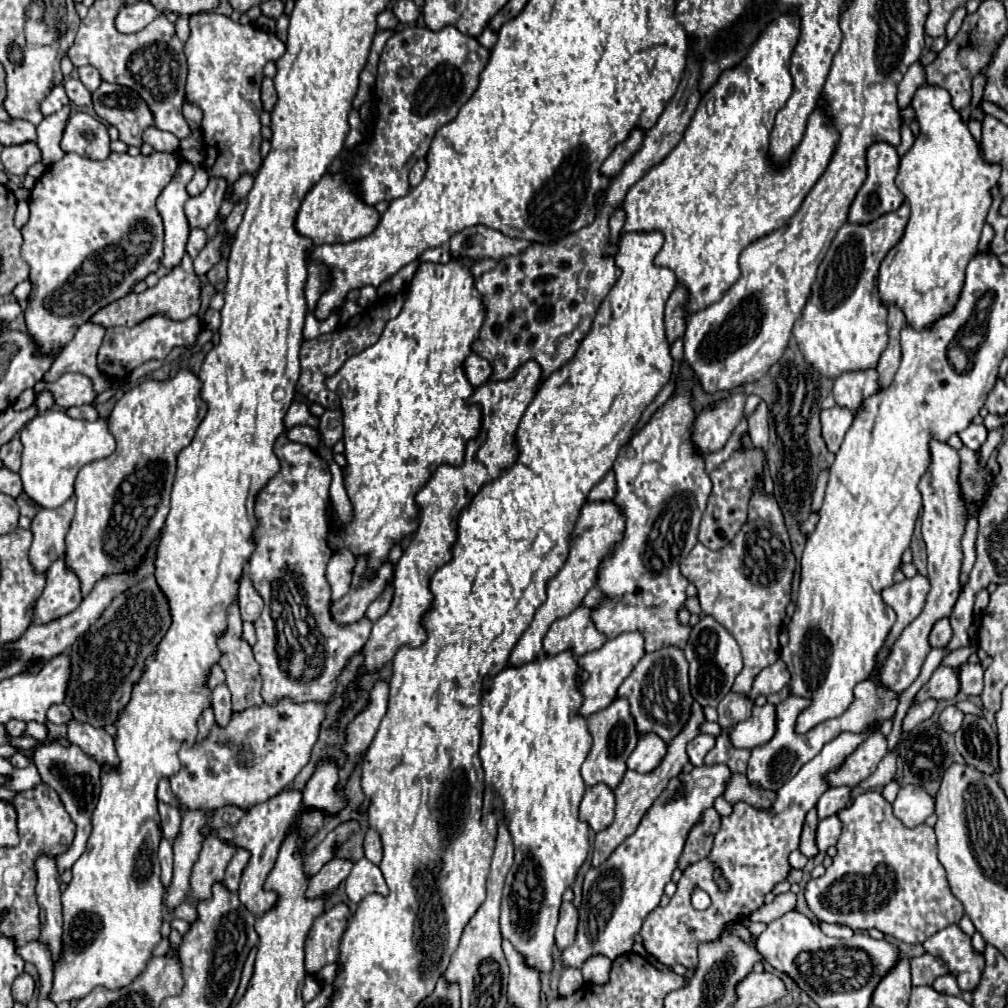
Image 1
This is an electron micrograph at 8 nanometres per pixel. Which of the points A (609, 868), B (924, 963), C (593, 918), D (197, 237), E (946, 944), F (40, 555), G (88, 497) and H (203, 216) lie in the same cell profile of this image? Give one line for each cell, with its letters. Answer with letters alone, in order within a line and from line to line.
A C
B
D
E
F
G
H

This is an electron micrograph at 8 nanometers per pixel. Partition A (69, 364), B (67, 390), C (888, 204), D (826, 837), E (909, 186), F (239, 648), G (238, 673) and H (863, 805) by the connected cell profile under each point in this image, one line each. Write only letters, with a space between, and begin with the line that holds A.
A
B
C
D
E
F G
H

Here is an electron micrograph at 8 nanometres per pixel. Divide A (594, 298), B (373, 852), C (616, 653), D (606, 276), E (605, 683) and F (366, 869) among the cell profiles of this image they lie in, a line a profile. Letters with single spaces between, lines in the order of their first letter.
A D
B
C E
F

